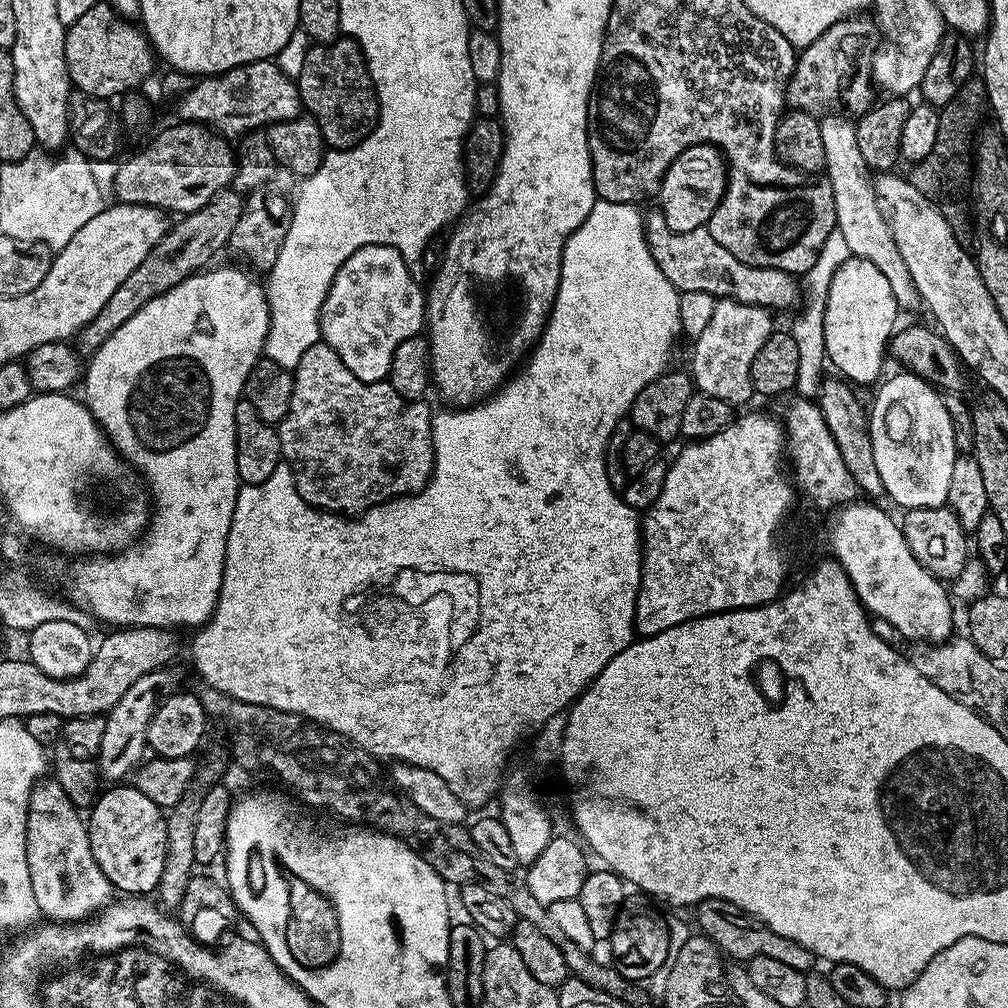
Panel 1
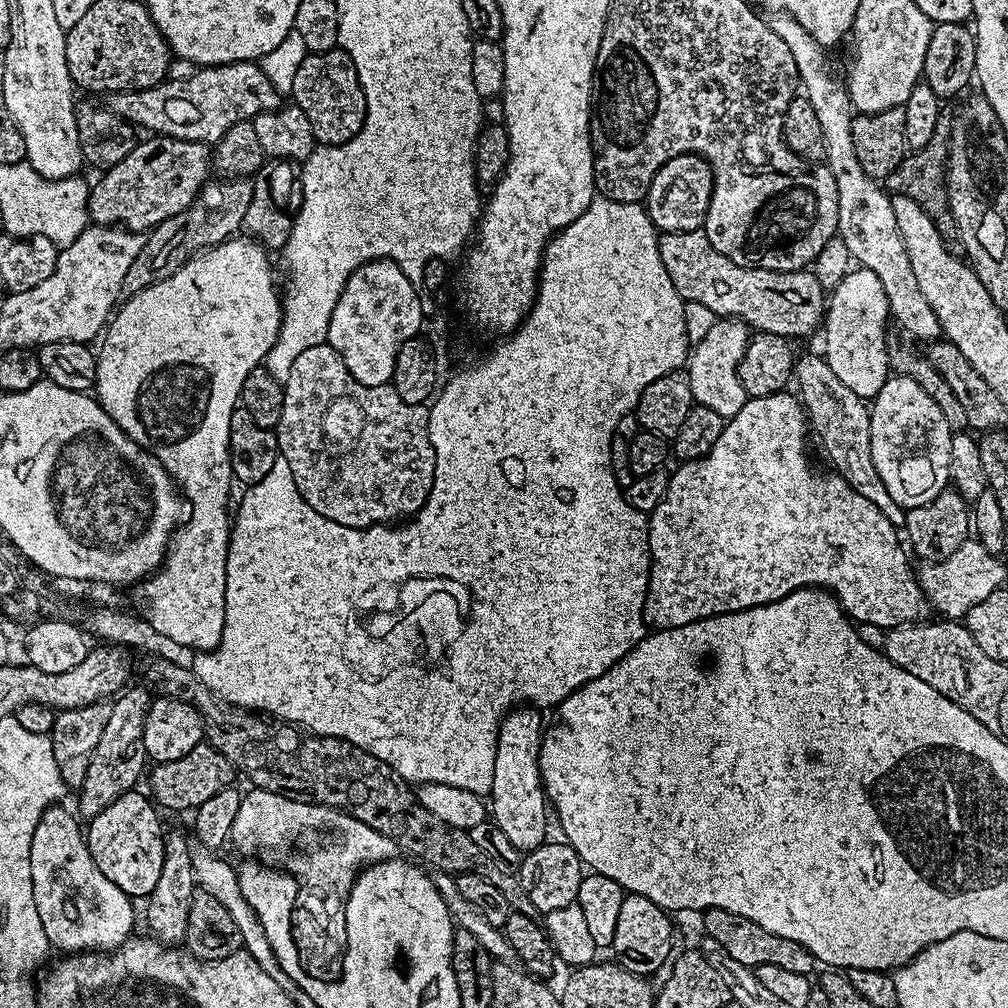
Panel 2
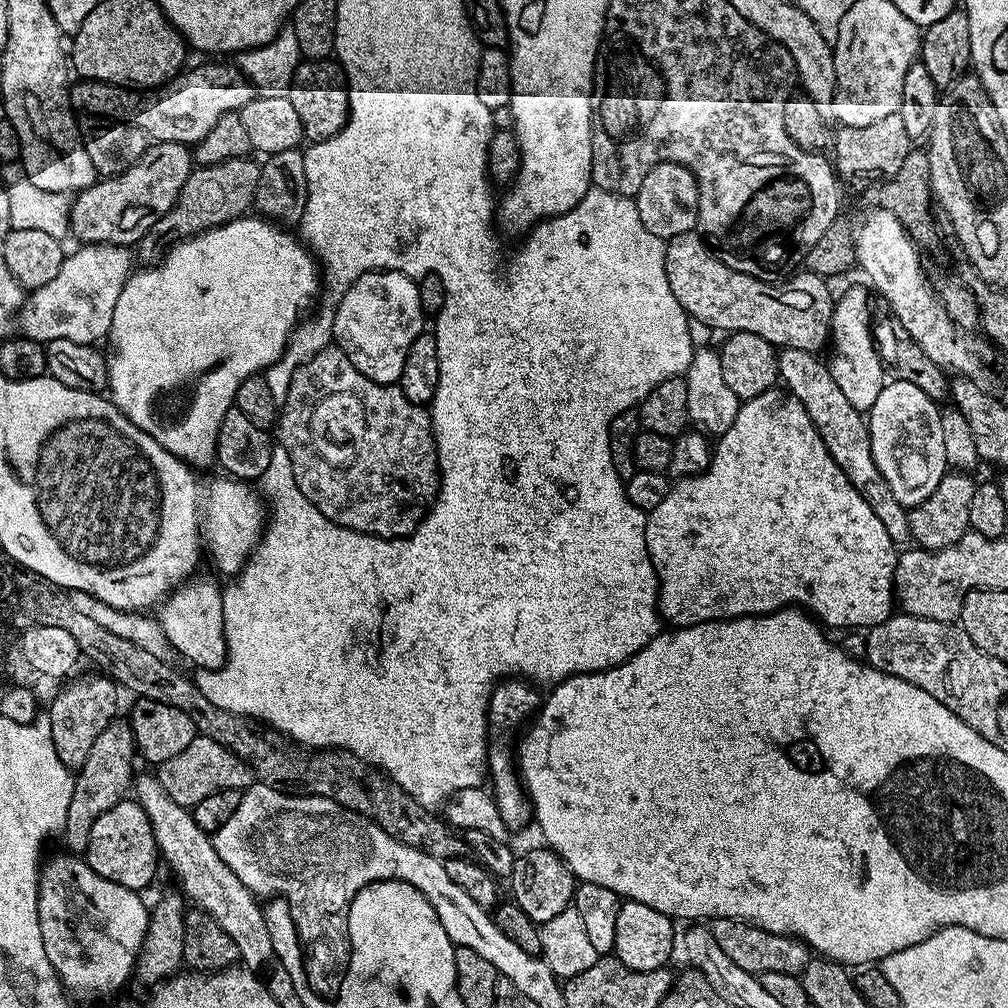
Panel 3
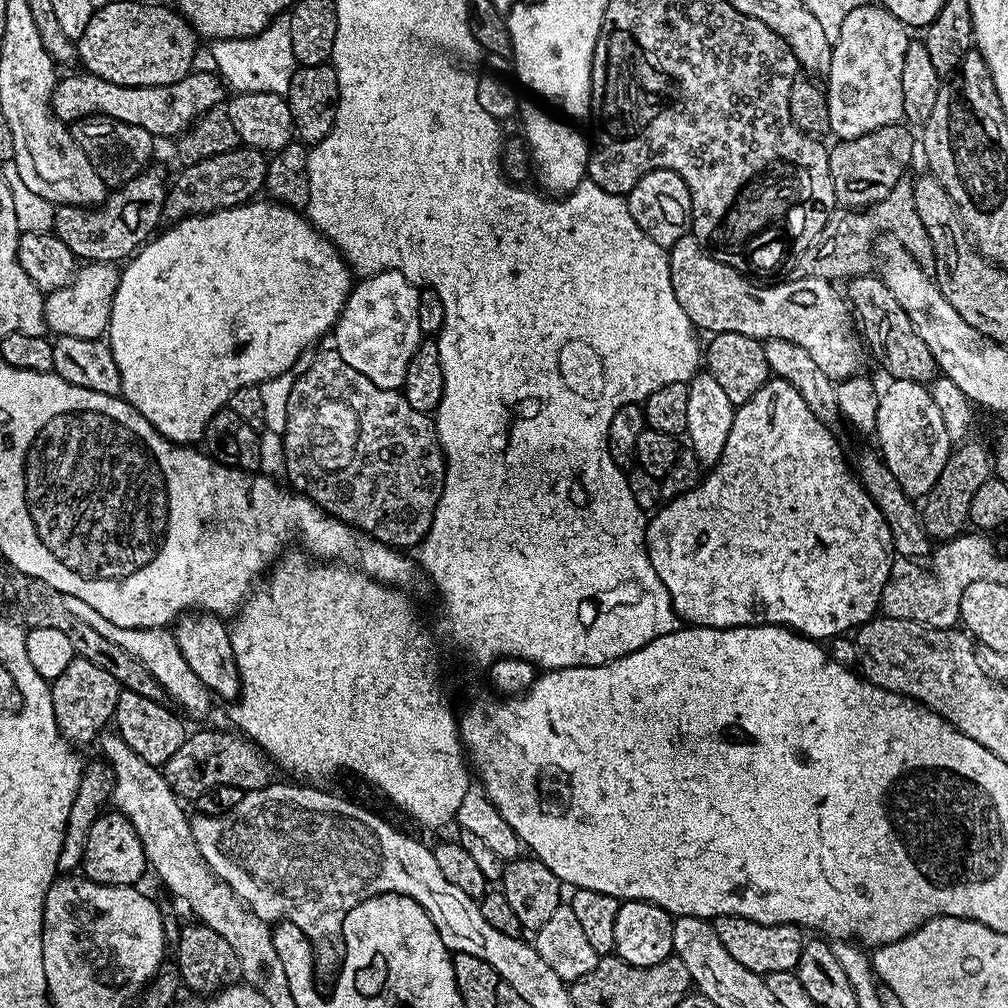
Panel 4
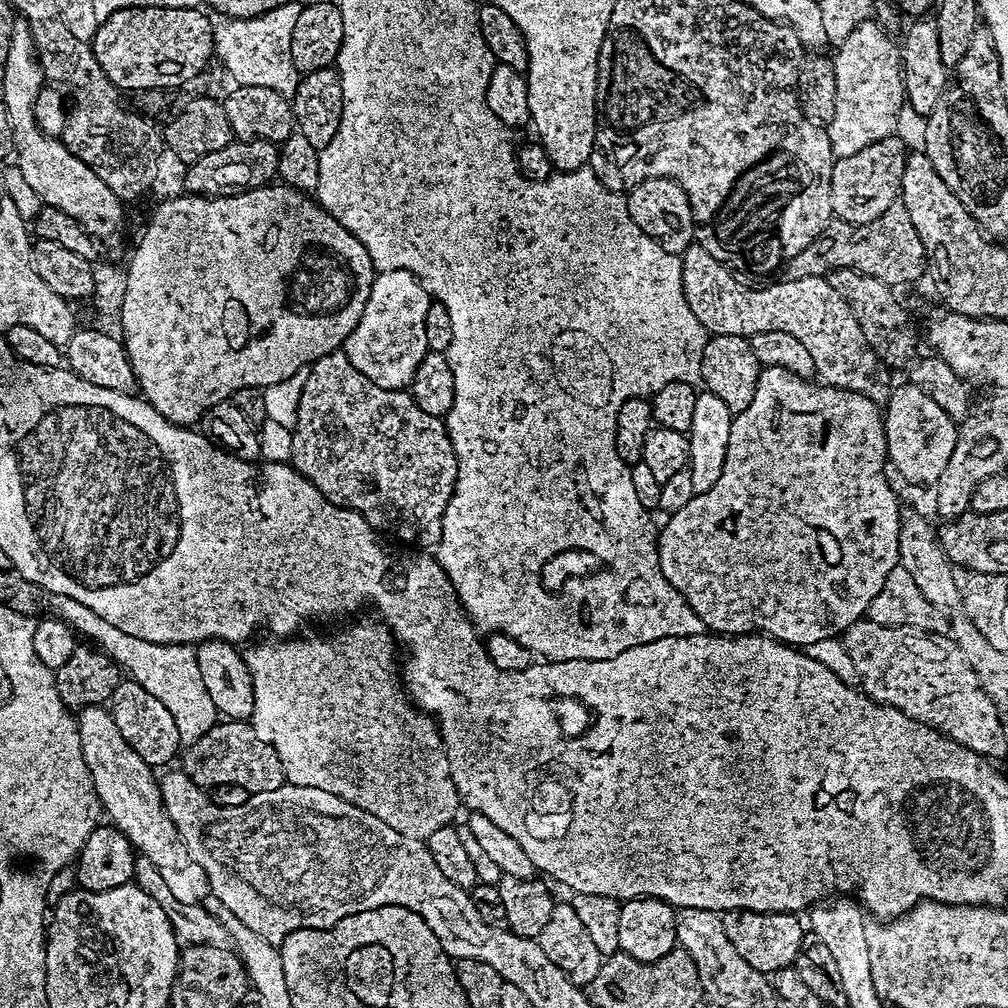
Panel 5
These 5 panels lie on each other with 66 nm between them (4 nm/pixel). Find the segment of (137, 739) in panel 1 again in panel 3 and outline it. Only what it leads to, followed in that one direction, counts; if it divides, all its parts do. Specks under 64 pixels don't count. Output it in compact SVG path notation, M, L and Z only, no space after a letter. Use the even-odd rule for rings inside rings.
M112 721L106 730L102 730L90 749L89 757L77 769L73 779L70 805L62 829L62 837L64 836L67 846L65 849L69 853L83 855L88 849L90 829L94 822L127 797L134 782L134 758L136 759L136 751L131 725L127 721Z

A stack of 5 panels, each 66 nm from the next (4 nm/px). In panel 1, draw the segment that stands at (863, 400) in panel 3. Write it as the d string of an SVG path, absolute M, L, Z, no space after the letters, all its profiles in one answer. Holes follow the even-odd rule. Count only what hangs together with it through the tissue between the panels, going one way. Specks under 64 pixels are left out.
M849 255L848 259L842 262L842 266L838 266L834 282L830 282L826 321L832 316L840 316L840 340L864 340L864 360L834 360L834 368L841 372L837 372L841 377L856 376L858 383L873 383L872 385L881 379L884 356L886 360L890 337L897 327L896 315L898 309L894 290L890 290L890 282L886 282L878 266L874 266L874 262L866 262L866 258Z

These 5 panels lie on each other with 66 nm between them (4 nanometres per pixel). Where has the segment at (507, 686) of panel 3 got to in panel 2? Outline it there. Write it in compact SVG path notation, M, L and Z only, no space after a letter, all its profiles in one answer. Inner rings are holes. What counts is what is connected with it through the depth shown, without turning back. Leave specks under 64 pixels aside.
M517 706L500 721L494 754L494 786L490 793L490 820L506 834L506 839L522 854L536 849L549 839L550 805L540 777L540 741L546 723L541 709Z

